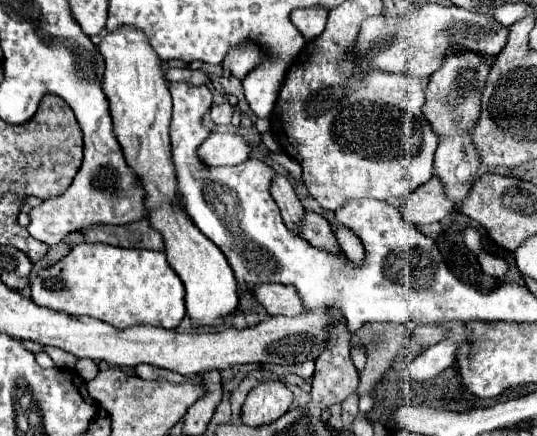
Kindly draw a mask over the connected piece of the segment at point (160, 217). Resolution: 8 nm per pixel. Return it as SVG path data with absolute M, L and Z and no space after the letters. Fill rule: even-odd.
M135 26L107 30L97 48L105 62L103 92L111 106L115 136L125 152L127 164L145 186L149 222L161 232L165 240L167 262L185 286L187 316L195 328L219 326L239 306L237 280L223 252L205 234L201 234L199 228L195 228L181 208L177 208L177 184L169 144L171 94L167 88L163 62L153 50L151 42L145 38L145 32L137 30Z

